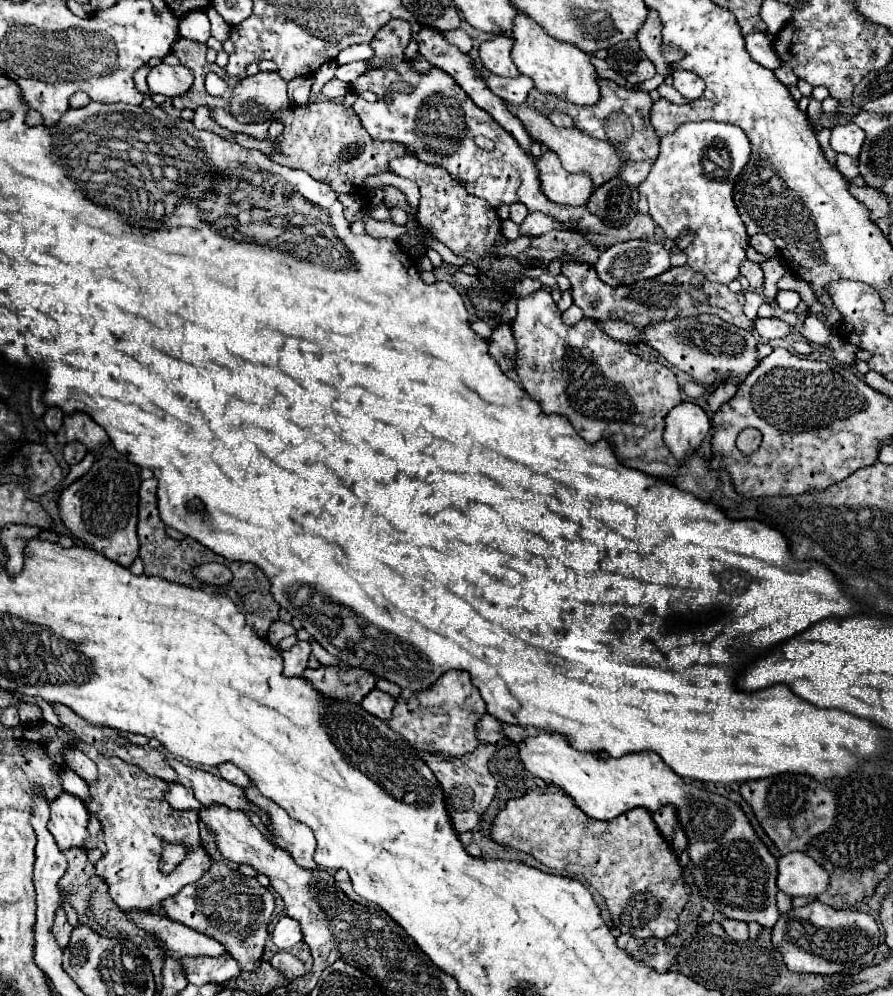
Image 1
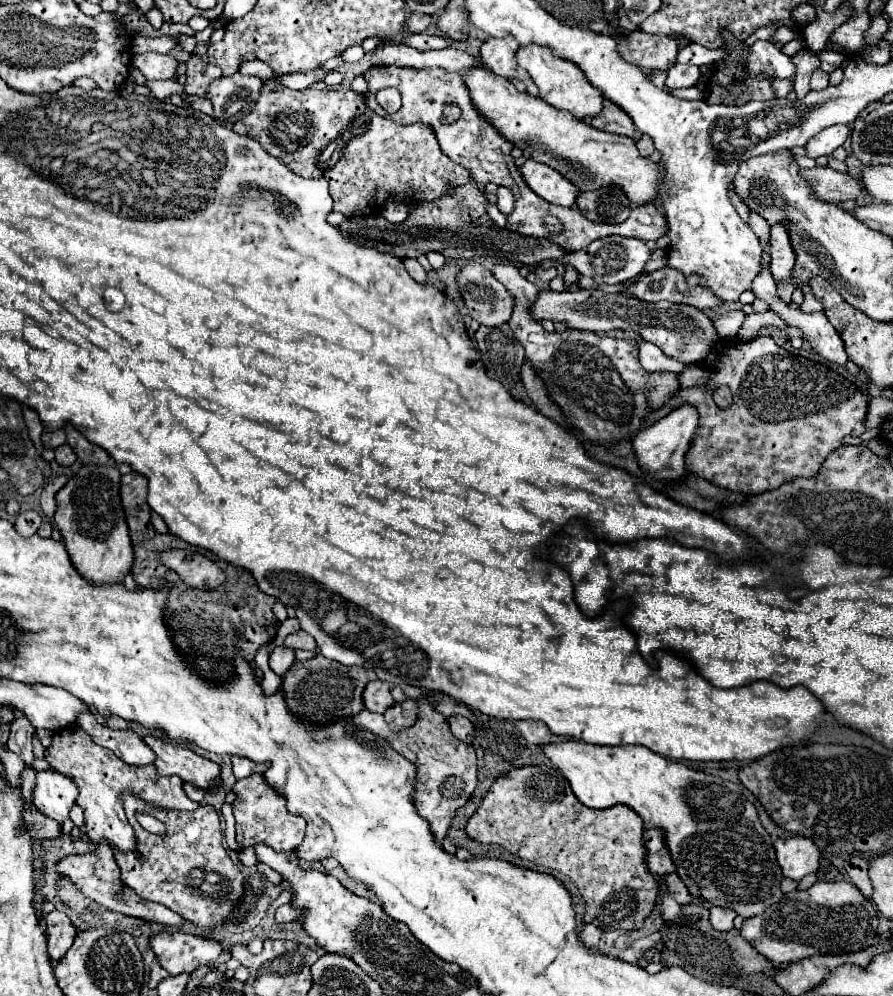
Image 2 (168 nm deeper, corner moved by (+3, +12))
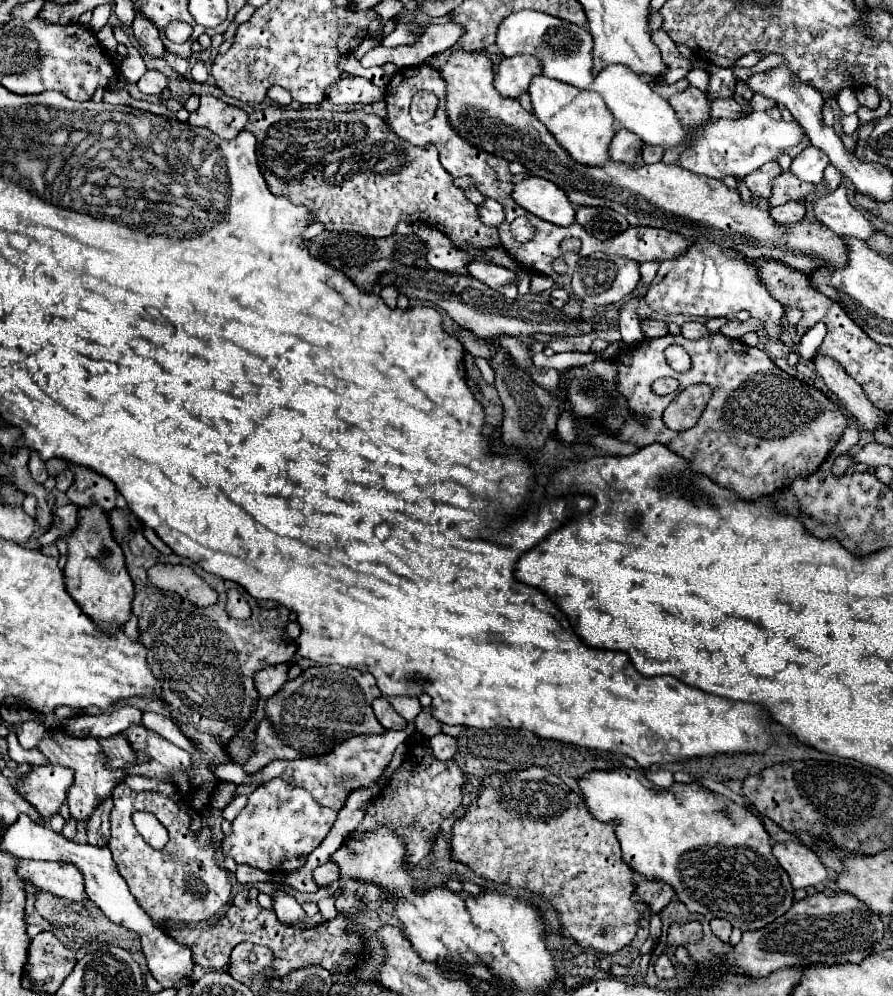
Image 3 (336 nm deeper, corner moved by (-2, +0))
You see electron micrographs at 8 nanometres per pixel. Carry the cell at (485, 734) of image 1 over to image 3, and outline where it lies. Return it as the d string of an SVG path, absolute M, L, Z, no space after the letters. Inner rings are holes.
M434 735L430 739L430 745L432 745L432 753L438 757L438 759L452 759L458 751L458 739L452 737L452 735Z

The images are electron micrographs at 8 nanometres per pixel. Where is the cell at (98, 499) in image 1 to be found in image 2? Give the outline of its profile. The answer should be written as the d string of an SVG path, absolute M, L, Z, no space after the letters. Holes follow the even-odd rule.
M81 467L77 475L57 493L55 525L63 535L63 543L71 557L73 567L93 585L123 583L133 565L133 547L119 497L119 469L107 467Z

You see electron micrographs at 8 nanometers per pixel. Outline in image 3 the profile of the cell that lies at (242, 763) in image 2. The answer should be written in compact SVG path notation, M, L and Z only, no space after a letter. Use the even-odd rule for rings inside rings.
M409 722L406 729L400 731L384 731L382 735L358 735L358 737L350 737L344 743L336 745L336 751L328 753L328 755L320 755L314 759L294 759L294 761L272 761L270 765L266 765L264 769L260 769L258 773L250 775L242 769L242 765L220 765L220 775L240 775L240 785L260 785L266 783L274 777L282 777L282 779L298 779L300 787L304 787L320 805L330 807L334 811L340 811L340 807L344 805L346 797L350 791L358 789L358 787L366 787L372 781L376 781L384 767L390 763L394 751L398 745L402 745L408 737L415 733L416 727L413 722Z

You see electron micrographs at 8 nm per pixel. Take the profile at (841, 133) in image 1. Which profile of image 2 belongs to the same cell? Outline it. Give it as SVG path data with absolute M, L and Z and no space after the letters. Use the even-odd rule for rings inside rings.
M849 125L823 129L821 133L817 133L815 137L809 139L809 143L805 145L805 155L811 159L817 159L821 155L831 155L837 147L841 147L845 143L849 133L851 133Z

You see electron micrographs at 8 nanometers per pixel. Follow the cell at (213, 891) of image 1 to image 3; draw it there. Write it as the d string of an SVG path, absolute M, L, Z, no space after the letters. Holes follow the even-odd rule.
M120 783L112 791L114 809L110 813L110 851L118 865L120 875L126 879L130 893L138 905L152 917L154 923L200 923L214 919L232 901L232 883L228 871L218 865L216 849L212 841L212 829L202 827L200 833L190 829L190 815L186 815L170 797L154 791L132 791L126 783ZM148 811L168 829L170 841L164 849L152 849L142 835L138 835L132 813Z

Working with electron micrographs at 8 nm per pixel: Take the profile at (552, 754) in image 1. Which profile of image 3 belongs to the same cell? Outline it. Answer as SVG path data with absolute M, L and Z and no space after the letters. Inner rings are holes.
M630 767L594 769L578 777L582 799L598 821L618 821L616 835L621 847L622 859L646 879L658 879L670 883L676 889L678 899L692 911L706 919L726 919L740 931L762 929L776 917L784 915L794 899L792 885L786 871L772 855L770 835L766 833L760 817L732 799L712 793L698 783L674 783L672 787L656 787L642 771Z

